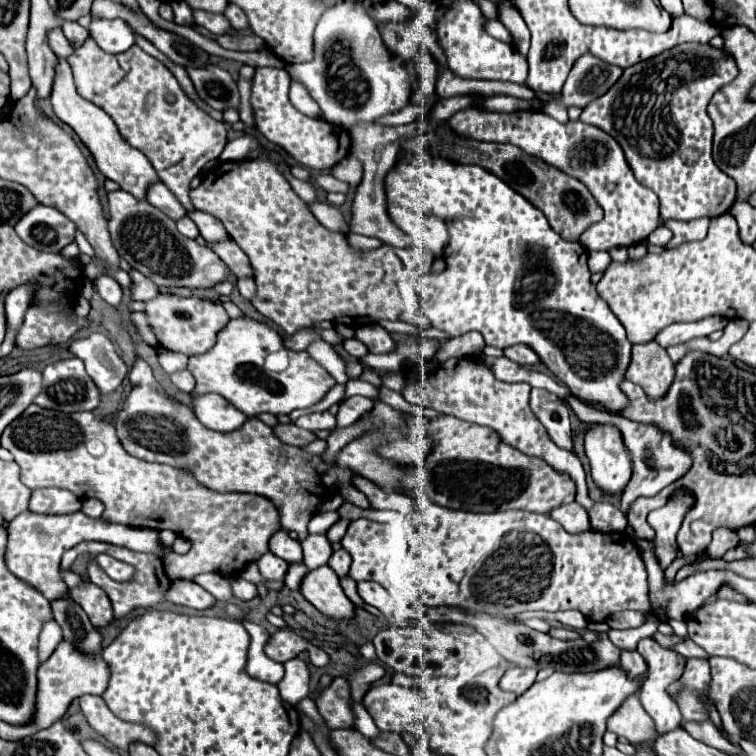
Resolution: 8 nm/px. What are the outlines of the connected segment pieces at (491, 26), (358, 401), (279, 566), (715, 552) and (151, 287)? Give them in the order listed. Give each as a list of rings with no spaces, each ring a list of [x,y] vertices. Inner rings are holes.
[[[488,16],[488,20],[486,20],[486,32],[490,34],[490,36],[494,36],[494,38],[500,38],[502,42],[514,42],[514,38],[512,38],[512,34],[508,32],[508,28],[498,20],[498,18],[490,18]]]
[[[352,396],[346,398],[342,402],[338,402],[338,414],[336,414],[336,424],[340,428],[354,424],[364,412],[368,412],[374,406],[374,402],[370,398],[362,398],[362,396]]]
[[[266,552],[260,556],[258,560],[258,568],[264,580],[274,582],[274,580],[284,580],[286,572],[288,572],[288,564],[284,560],[278,560],[278,556],[274,556],[272,552]]]
[[[718,528],[718,532],[714,532],[714,540],[708,548],[708,556],[710,558],[722,558],[730,548],[734,548],[738,544],[738,534],[736,530],[730,528]]]
[[[132,270],[130,272],[130,278],[132,278],[132,298],[134,300],[152,300],[154,296],[160,294],[158,286],[154,282],[150,282],[146,276],[142,276],[138,270]]]

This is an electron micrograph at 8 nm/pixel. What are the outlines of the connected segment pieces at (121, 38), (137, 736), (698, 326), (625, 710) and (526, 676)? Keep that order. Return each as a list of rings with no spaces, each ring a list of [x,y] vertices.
[[[92,20],[90,36],[108,54],[118,54],[134,44],[134,32],[124,20]]]
[[[90,694],[82,696],[80,708],[88,724],[96,732],[100,732],[108,742],[112,742],[118,750],[126,750],[128,744],[134,740],[140,740],[144,744],[154,744],[154,732],[150,728],[118,720],[100,696],[90,696]]]
[[[710,316],[710,318],[700,320],[700,322],[671,324],[670,328],[664,328],[664,330],[656,336],[656,342],[658,342],[662,348],[676,346],[676,344],[686,342],[686,340],[690,340],[690,338],[708,336],[708,334],[712,334],[714,330],[722,330],[726,324],[728,324],[728,320],[722,320],[722,318],[718,318],[718,316]]]
[[[628,696],[614,712],[614,716],[608,720],[608,730],[626,738],[630,744],[638,742],[654,742],[658,738],[658,730],[654,720],[648,716],[648,712],[642,708],[638,696]]]
[[[508,668],[500,680],[500,688],[520,696],[534,684],[536,672],[536,668]]]

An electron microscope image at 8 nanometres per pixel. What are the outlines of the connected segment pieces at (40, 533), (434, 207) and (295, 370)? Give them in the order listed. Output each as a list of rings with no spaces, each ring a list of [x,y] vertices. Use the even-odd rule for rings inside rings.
[[[22,512],[8,524],[8,548],[6,548],[6,564],[10,572],[14,572],[20,580],[26,580],[28,584],[34,584],[48,600],[60,600],[68,596],[68,586],[62,580],[62,568],[60,558],[66,550],[76,546],[82,540],[100,540],[110,542],[118,546],[126,546],[136,552],[152,552],[156,556],[162,556],[162,560],[174,552],[172,546],[164,546],[160,542],[160,532],[150,528],[130,528],[112,524],[100,518],[88,518],[84,512],[64,514],[64,516],[44,516],[34,512]]]
[[[422,152],[410,160],[402,160],[402,164],[398,162],[388,172],[384,186],[388,202],[446,220],[448,244],[442,258],[448,266],[438,276],[422,276],[416,286],[422,310],[434,328],[446,332],[450,338],[478,330],[486,344],[496,348],[526,344],[578,398],[598,400],[610,412],[618,412],[626,404],[618,384],[630,362],[632,344],[618,318],[590,282],[592,274],[586,264],[586,248],[578,242],[562,240],[538,208],[514,192],[506,182],[498,180],[498,176],[474,164],[454,164]]]
[[[242,314],[218,332],[214,348],[202,356],[190,356],[188,370],[196,378],[198,388],[208,388],[210,392],[224,396],[248,416],[256,416],[260,412],[270,412],[274,416],[290,414],[296,408],[310,408],[318,404],[336,380],[306,350],[288,350],[290,366],[284,372],[266,372],[262,366],[264,358],[282,346],[284,340],[272,326]]]

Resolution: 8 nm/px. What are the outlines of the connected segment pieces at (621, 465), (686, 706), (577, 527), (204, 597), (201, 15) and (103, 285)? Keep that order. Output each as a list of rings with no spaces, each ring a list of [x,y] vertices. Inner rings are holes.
[[[598,424],[584,438],[594,484],[608,496],[620,496],[632,476],[632,460],[622,448],[620,430]]]
[[[688,660],[684,674],[680,678],[682,688],[674,696],[682,712],[684,722],[704,722],[710,720],[710,706],[714,706],[708,686],[710,686],[710,666],[706,660]]]
[[[578,502],[560,506],[560,508],[556,508],[550,516],[552,516],[556,522],[560,522],[562,528],[564,528],[566,532],[570,532],[570,534],[578,534],[578,532],[590,530],[588,512],[586,512]]]
[[[174,580],[172,588],[168,590],[168,596],[172,604],[182,604],[198,610],[206,610],[216,602],[210,596],[210,592],[206,592],[202,586],[194,584],[192,580]]]
[[[194,10],[192,14],[194,14],[196,24],[208,28],[214,34],[228,34],[228,32],[234,30],[224,14],[212,14],[212,12],[206,12],[206,10]]]
[[[98,276],[96,288],[98,288],[98,294],[100,294],[110,306],[118,306],[118,304],[122,302],[122,288],[120,288],[120,284],[118,284],[114,278]]]

